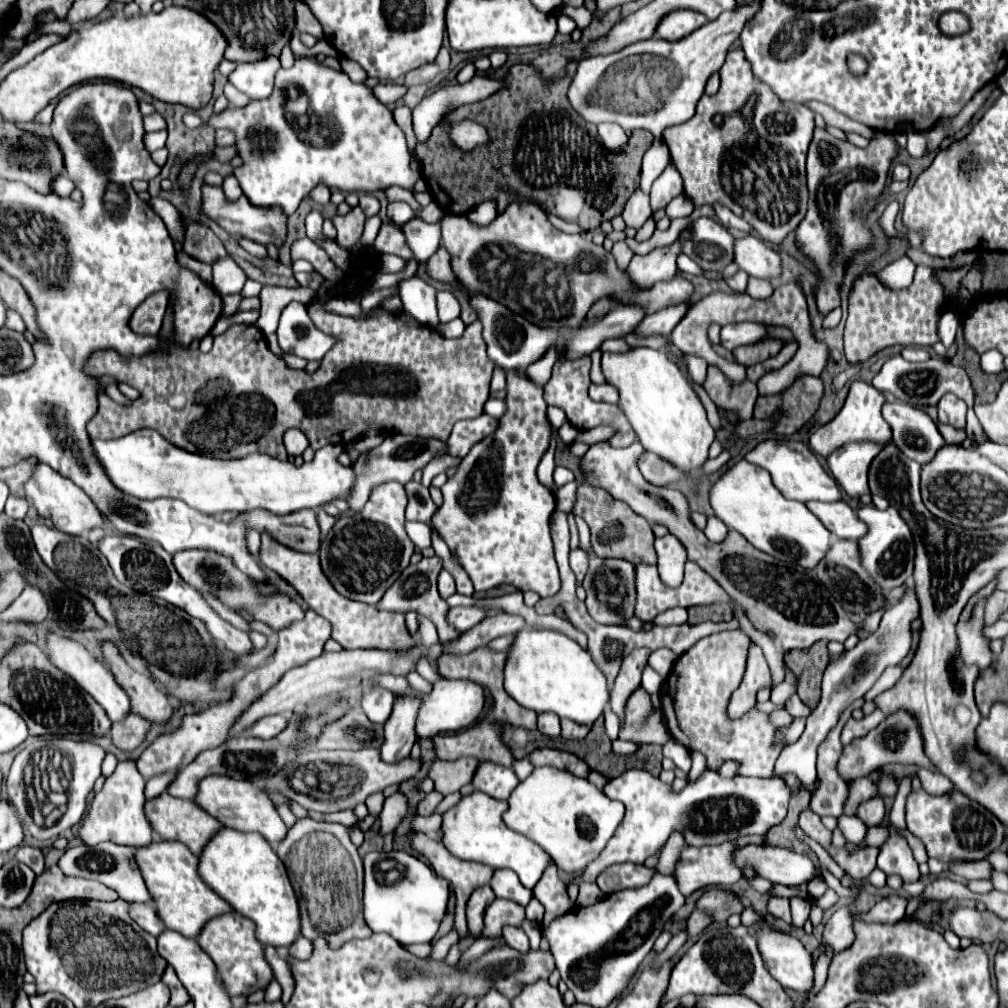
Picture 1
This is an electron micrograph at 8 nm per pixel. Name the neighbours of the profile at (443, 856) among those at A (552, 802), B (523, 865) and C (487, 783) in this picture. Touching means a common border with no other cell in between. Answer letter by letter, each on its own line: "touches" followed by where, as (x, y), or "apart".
A: apart
B: touches (464, 859)
C: apart

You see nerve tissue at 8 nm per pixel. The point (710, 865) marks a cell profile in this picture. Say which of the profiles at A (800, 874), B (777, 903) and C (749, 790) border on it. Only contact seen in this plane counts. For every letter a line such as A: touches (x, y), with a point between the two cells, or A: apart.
A: touches (735, 860)
B: apart
C: touches (707, 846)

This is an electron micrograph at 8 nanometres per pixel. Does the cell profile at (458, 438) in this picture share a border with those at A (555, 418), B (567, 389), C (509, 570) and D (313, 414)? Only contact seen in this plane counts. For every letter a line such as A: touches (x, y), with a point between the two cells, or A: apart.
A: apart
B: apart
C: touches (483, 439)
D: touches (461, 420)

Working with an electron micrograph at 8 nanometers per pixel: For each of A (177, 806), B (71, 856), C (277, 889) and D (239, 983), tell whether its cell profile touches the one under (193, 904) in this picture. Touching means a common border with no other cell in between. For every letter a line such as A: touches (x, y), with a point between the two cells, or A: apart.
A: touches (181, 843)
B: touches (143, 876)
C: touches (211, 887)
D: touches (212, 919)

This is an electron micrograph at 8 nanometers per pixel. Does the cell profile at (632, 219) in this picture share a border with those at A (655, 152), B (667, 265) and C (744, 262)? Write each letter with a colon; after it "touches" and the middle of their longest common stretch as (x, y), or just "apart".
A: touches (643, 190)
B: apart
C: apart

